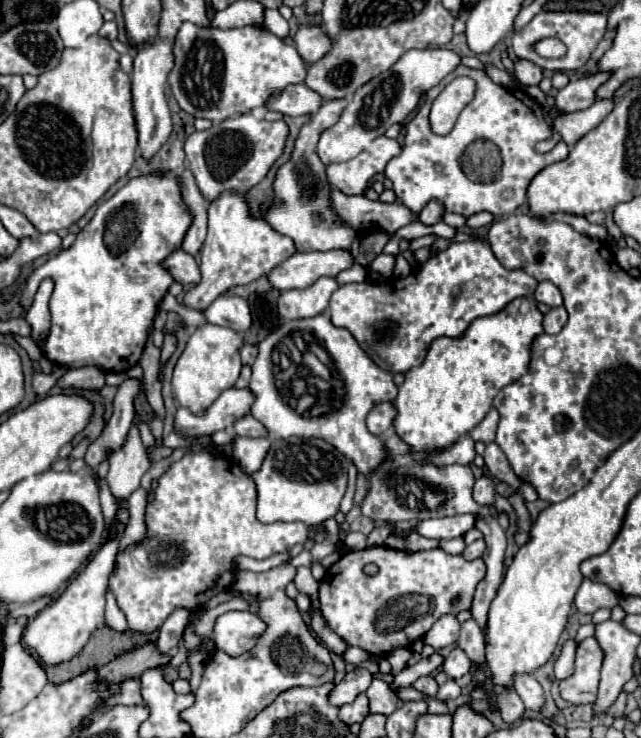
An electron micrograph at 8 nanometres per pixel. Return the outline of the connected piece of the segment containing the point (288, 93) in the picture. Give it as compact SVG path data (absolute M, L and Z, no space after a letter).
M299 83L299 85L285 87L279 97L273 97L267 103L267 107L271 111L279 111L283 115L297 117L297 115L315 115L315 111L319 111L321 103L323 103L323 99L315 91L311 91L307 85Z

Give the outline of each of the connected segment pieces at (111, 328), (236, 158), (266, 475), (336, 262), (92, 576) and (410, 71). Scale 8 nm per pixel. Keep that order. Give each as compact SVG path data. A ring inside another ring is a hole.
M153 171L149 175L129 179L127 185L123 185L111 199L101 203L93 219L85 225L85 229L79 231L75 243L35 269L33 277L27 279L27 285L21 293L19 303L23 311L29 311L39 283L45 277L55 281L55 289L49 301L51 333L43 343L45 357L51 363L61 363L71 369L97 365L105 371L127 371L133 367L143 353L147 337L153 333L159 303L175 281L173 275L163 267L163 261L181 247L191 221L193 213L181 197L181 179L167 177L163 171Z
M245 113L213 123L213 127L189 135L185 141L185 153L191 161L191 171L197 179L201 193L209 201L213 201L223 191L249 191L251 187L255 187L267 175L271 165L283 155L287 137L289 127L285 121L269 123L255 117L253 113Z
M289 437L275 441L261 465L261 469L253 475L253 481L257 485L257 519L261 523L275 523L275 521L301 521L307 525L321 525L325 519L333 517L339 511L339 503L347 489L347 473L343 469L341 455L335 453L333 445L329 445L323 439L301 439L301 437Z
M331 249L331 251L309 251L295 253L283 261L275 271L271 271L269 281L273 287L285 289L303 289L315 283L315 279L327 275L337 277L337 273L353 265L353 255L349 249Z
M117 535L117 539L111 539L111 541L103 543L103 547L91 557L91 561L85 565L85 569L79 571L79 573L69 581L67 589L65 589L51 605L47 605L35 619L31 619L29 625L25 627L23 643L25 643L25 647L27 647L33 655L37 655L43 663L47 663L47 665L57 665L57 663L63 663L63 661L75 657L75 655L83 649L83 645L87 643L89 635L105 621L105 617L103 617L103 613L105 613L105 589L107 589L109 575L111 575L113 565L115 565L117 541L119 541L119 535Z
M445 47L435 49L411 49L407 51L389 71L365 83L347 103L341 119L325 129L317 143L317 155L325 165L347 161L355 157L367 143L383 135L393 123L403 123L403 119L419 105L423 93L435 87L443 77L447 77L457 65L461 65L461 57Z

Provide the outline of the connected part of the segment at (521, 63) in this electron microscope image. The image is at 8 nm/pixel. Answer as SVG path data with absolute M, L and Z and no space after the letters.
M519 59L515 63L515 75L527 87L529 85L539 85L539 81L543 79L543 71L537 65L533 65L531 61L525 61L525 59Z

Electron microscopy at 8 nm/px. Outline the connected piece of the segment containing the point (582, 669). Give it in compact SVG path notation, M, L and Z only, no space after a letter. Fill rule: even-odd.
M589 637L579 643L575 673L563 681L559 681L561 697L573 705L593 703L599 687L599 673L603 665L605 653L599 647L595 637Z

